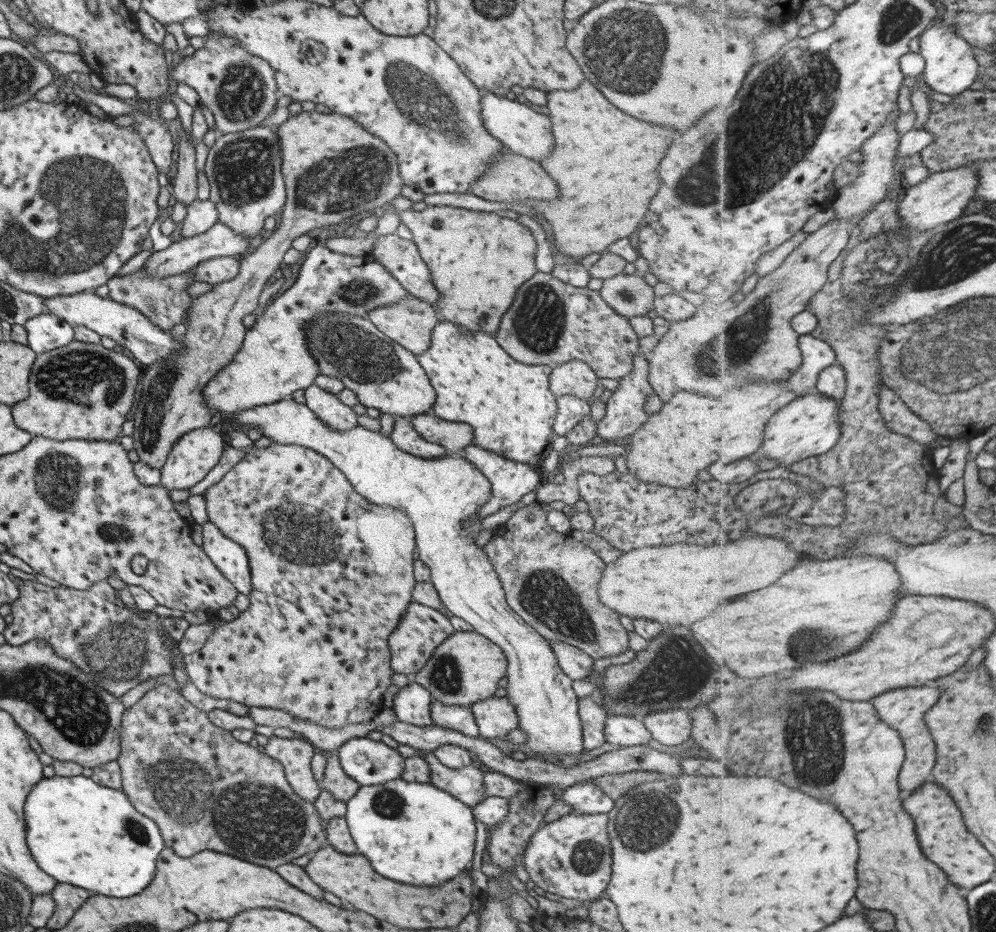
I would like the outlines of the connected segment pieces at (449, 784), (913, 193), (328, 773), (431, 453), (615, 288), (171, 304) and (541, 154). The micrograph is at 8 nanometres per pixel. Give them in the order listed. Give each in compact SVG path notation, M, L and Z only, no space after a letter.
M420 751L417 756L429 765L429 783L433 786L448 792L470 809L485 800L483 772L477 766L452 769L443 766L432 751Z
M975 161L967 162L960 168L932 174L922 184L906 190L900 200L900 216L905 216L905 224L909 224L911 228L924 235L963 216L965 206L976 196L977 187L980 187L980 177L976 176L976 165Z
M325 752L325 768L320 788L326 790L335 800L345 802L358 789L359 785L349 778L340 767L335 752Z
M394 417L392 430L388 437L401 452L409 453L411 456L435 459L452 454L452 452L441 445L433 444L432 441L423 440L411 428L409 417Z
M621 272L606 278L602 280L598 292L607 306L627 319L643 316L652 309L654 300L652 286L647 285L638 274Z
M143 268L137 271L120 276L111 276L107 284L108 298L117 302L117 304L125 304L131 308L135 308L137 312L141 312L151 324L157 325L161 330L170 330L175 324L185 324L187 317L187 307L191 305L191 301L195 296L189 296L186 292L186 285L191 282L191 272L181 272L175 276L149 276Z
M487 90L480 91L481 99L479 99L478 108L484 130L490 136L493 136L503 148L513 154L537 162L539 162L539 159L545 159L545 155L553 145L548 116L541 113L537 114L533 109L519 104L515 100L509 100L503 95L495 95L495 93Z

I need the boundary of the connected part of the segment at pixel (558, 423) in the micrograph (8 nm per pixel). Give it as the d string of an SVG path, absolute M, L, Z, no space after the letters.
M571 395L555 397L557 411L555 411L552 431L558 436L568 433L581 418L589 415L589 402Z

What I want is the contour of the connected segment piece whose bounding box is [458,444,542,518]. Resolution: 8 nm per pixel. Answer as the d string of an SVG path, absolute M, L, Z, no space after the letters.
M473 444L463 447L458 454L461 458L465 458L469 464L473 464L489 480L489 484L491 484L489 499L481 505L481 509L478 512L479 518L495 514L497 510L501 510L501 508L517 502L523 494L527 494L527 492L531 492L539 486L542 471L536 472L532 465L507 460L507 458L495 454L495 452L483 450Z

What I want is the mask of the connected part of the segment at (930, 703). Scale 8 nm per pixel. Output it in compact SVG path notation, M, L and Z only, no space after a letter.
M924 685L903 687L887 691L884 695L873 700L880 713L880 718L897 729L897 732L900 732L905 742L904 746L907 746L907 760L905 760L905 768L901 772L901 790L905 790L905 792L917 790L933 774L933 768L937 762L937 750L935 750L932 732L930 728L927 728L926 714L939 701L939 692L941 692L939 687L932 688Z

